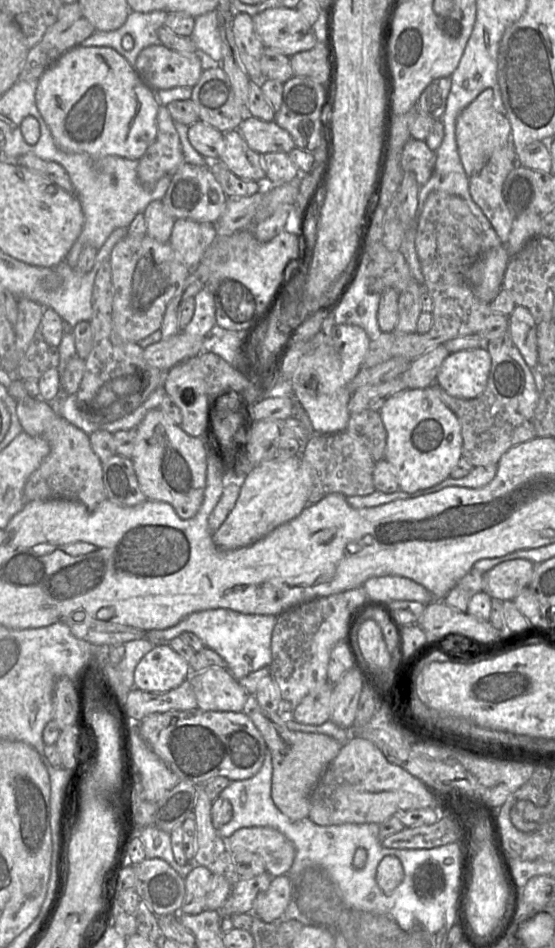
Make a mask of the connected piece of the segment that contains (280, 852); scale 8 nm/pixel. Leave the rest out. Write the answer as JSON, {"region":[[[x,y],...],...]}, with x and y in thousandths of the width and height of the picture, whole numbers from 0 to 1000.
{"region":[[[441,872],[404,884],[416,900],[447,898],[467,902],[490,925],[517,922],[532,905],[530,891],[488,872]]]}

